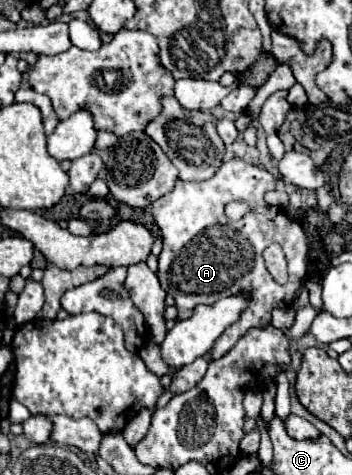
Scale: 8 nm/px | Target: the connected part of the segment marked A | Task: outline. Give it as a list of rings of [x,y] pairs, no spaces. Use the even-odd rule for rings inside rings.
[[[231,159],[231,161],[225,161],[221,165],[221,169],[207,181],[199,181],[199,183],[197,181],[193,181],[193,183],[177,181],[171,193],[163,195],[161,199],[157,199],[151,205],[153,219],[163,237],[163,251],[159,255],[159,273],[157,275],[159,275],[161,287],[175,299],[175,305],[177,305],[175,321],[187,319],[193,313],[193,307],[197,303],[215,303],[217,299],[221,299],[225,295],[235,295],[237,291],[243,291],[243,289],[251,291],[251,295],[253,295],[249,307],[241,313],[241,319],[233,327],[229,327],[229,331],[225,331],[225,335],[221,335],[221,339],[217,339],[217,343],[211,351],[211,357],[215,357],[215,359],[225,355],[225,351],[229,351],[229,347],[233,347],[239,341],[239,337],[245,335],[245,331],[249,331],[249,327],[267,325],[271,321],[273,309],[291,307],[295,301],[295,291],[303,285],[303,281],[307,277],[307,251],[309,249],[307,249],[307,237],[305,237],[301,225],[297,221],[291,221],[279,207],[267,205],[263,201],[263,193],[275,189],[275,185],[277,185],[277,179],[267,169],[249,165],[241,159]],[[235,199],[247,201],[253,207],[253,213],[245,215],[239,221],[227,219],[227,223],[225,223],[223,207],[225,207],[225,203],[235,201]],[[269,243],[279,243],[285,251],[285,257],[289,263],[289,281],[285,285],[275,283],[275,279],[271,277],[271,273],[265,267],[261,253]]]

